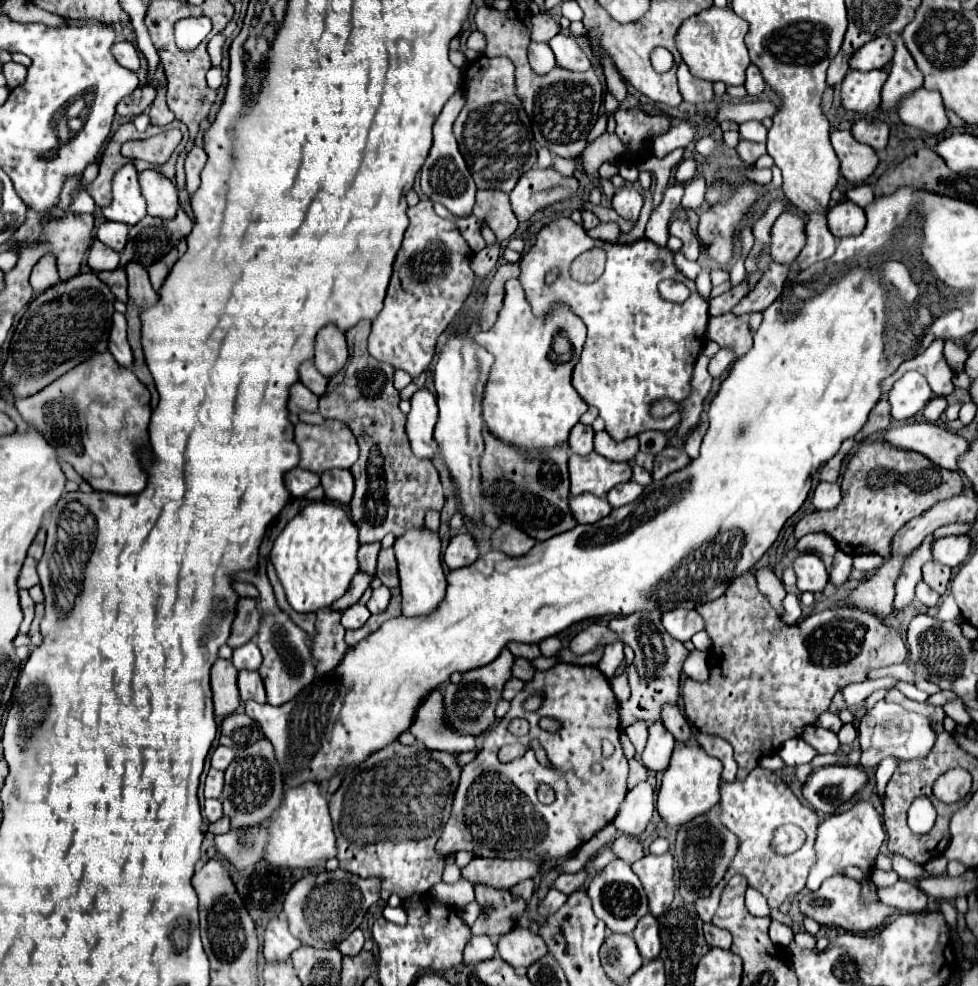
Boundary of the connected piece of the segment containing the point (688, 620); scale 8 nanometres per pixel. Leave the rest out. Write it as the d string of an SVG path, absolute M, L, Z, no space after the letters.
M681 607L667 611L661 617L661 623L667 629L667 633L681 643L689 641L697 631L705 629L705 621L697 611L689 611L689 609L681 609Z

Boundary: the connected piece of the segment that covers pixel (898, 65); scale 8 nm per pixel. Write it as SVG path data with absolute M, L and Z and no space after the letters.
M889 35L895 41L895 55L891 61L891 73L881 91L881 109L893 111L913 91L923 87L923 73L917 69L911 53L903 45L899 35Z

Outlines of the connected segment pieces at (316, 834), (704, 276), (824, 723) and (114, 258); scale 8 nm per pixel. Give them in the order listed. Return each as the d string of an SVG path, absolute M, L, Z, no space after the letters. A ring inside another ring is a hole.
M313 781L303 783L303 787L295 787L285 791L281 807L273 813L269 825L269 843L265 849L267 863L275 867L291 867L291 869L313 869L323 867L327 859L337 855L335 833L329 817L327 799L321 795L319 785Z
M703 267L703 271L699 273L699 277L697 277L697 293L705 299L705 301L709 301L709 295L711 295L711 279L709 279L709 267Z
M825 711L819 719L817 719L817 725L821 725L821 727L825 727L825 729L831 729L833 733L837 733L839 729L841 729L841 719L839 719L839 715L837 713L831 713L831 711Z
M95 239L93 245L89 247L87 265L97 273L99 271L113 271L119 265L119 253L113 253L113 249L105 247L99 239Z

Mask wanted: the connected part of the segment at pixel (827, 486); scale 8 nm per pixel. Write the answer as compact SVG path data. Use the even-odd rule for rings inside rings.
M819 483L813 495L813 505L819 511L827 511L837 507L841 501L841 489L837 483Z

